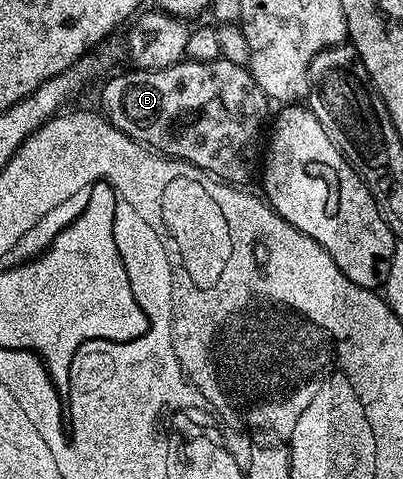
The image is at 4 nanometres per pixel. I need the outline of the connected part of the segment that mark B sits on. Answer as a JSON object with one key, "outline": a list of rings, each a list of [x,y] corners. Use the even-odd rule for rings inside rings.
{"outline":[[[220,56],[208,62],[184,60],[169,68],[131,68],[128,71],[128,74],[116,73],[111,76],[116,78],[108,77],[108,82],[103,86],[103,95],[99,98],[100,104],[103,105],[103,117],[113,123],[122,134],[127,134],[140,146],[206,170],[220,182],[236,188],[246,187],[246,182],[254,174],[256,177],[257,167],[261,162],[261,143],[264,141],[265,127],[269,122],[269,99],[265,92],[261,92],[257,80],[253,80],[246,66],[238,66],[228,58]]]}

